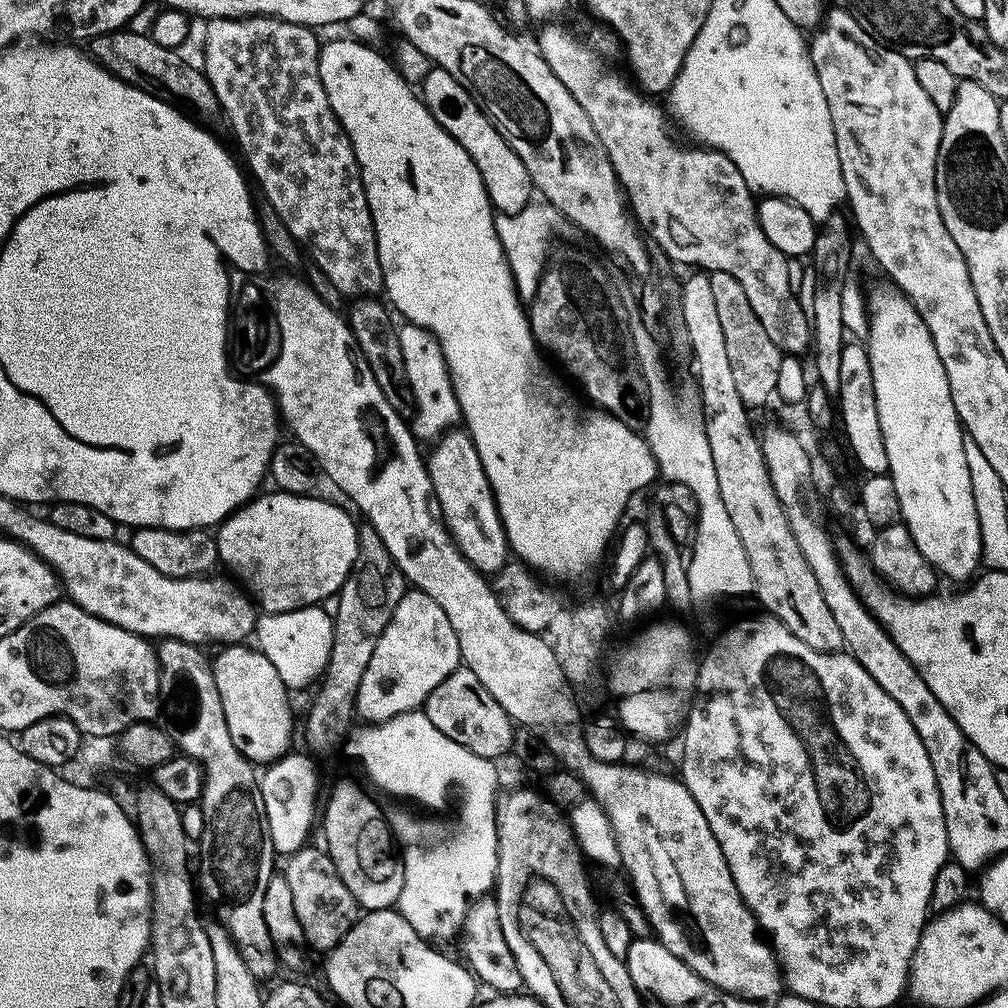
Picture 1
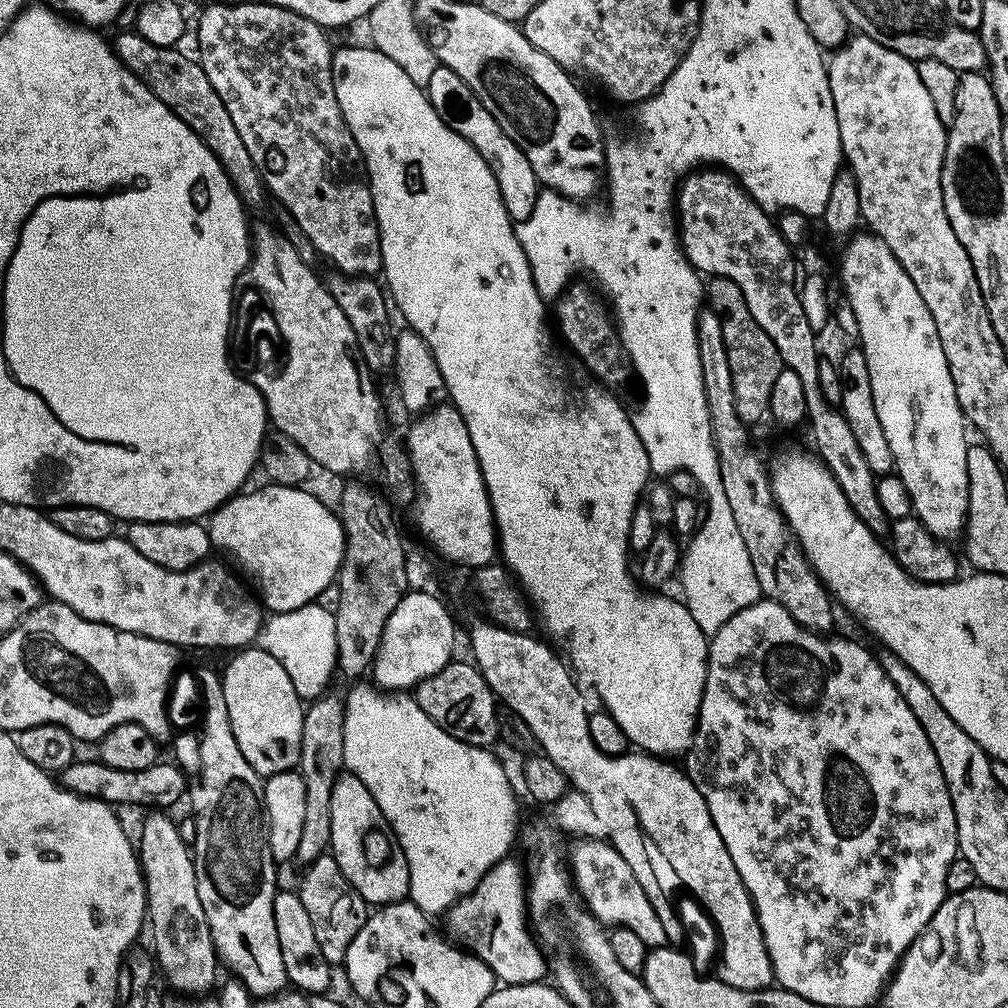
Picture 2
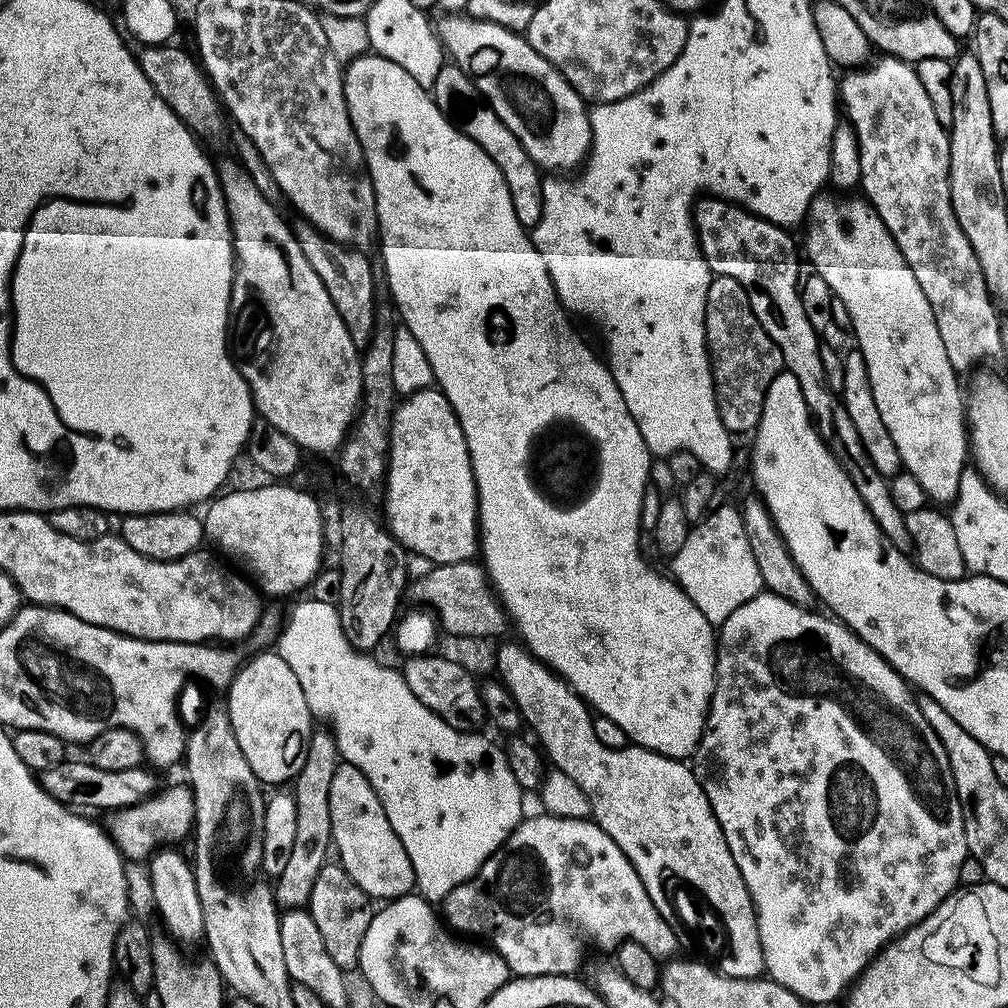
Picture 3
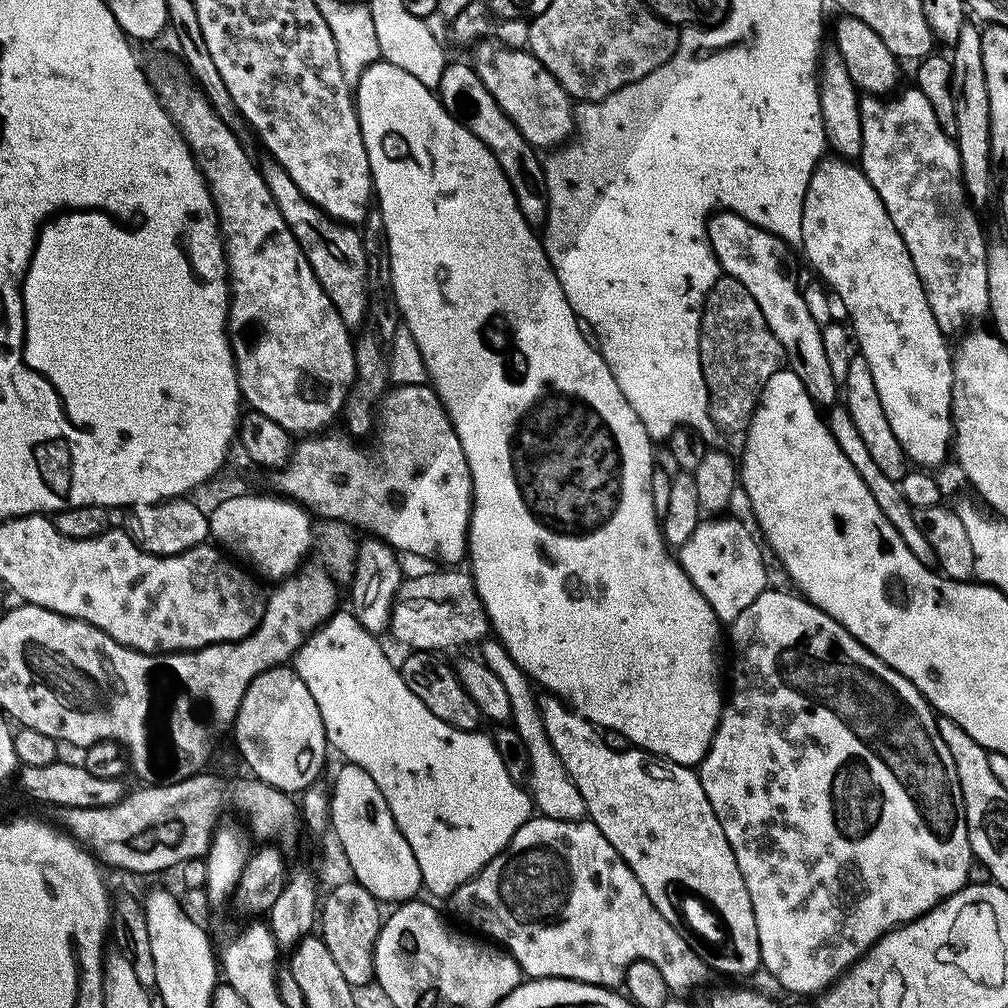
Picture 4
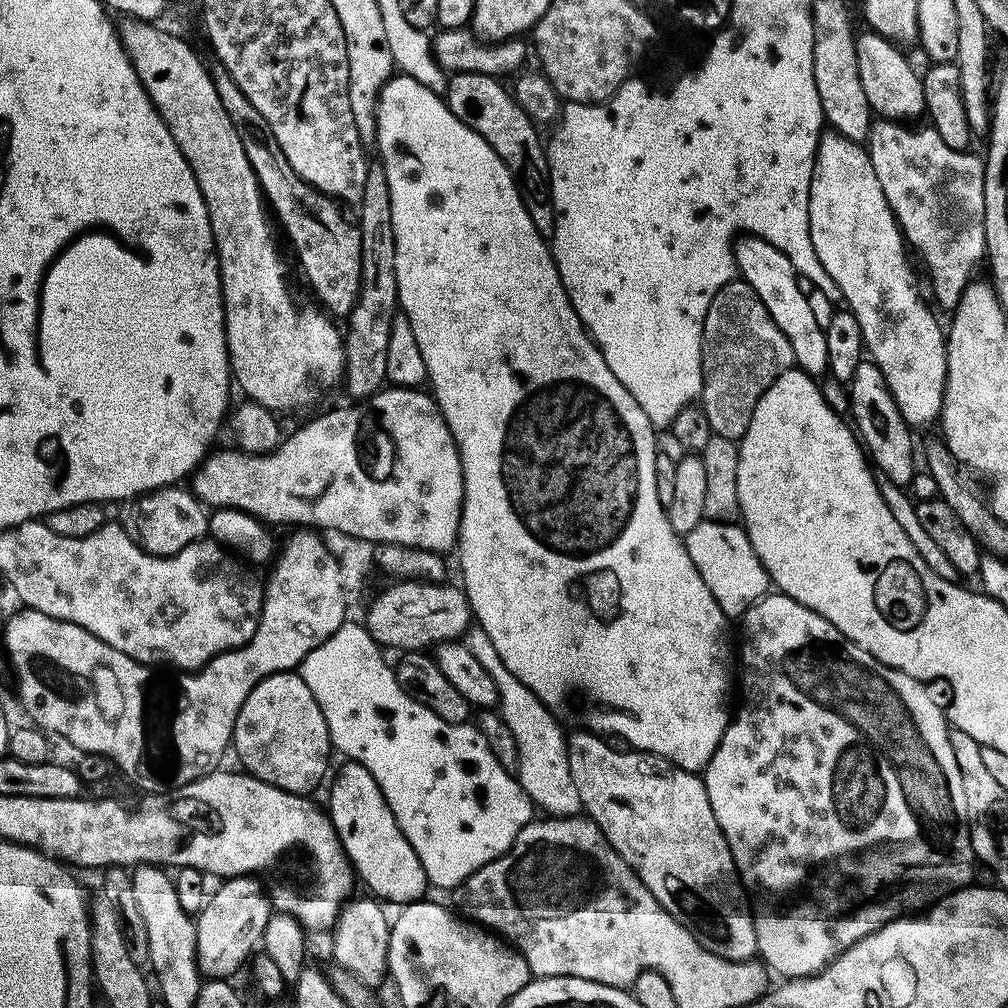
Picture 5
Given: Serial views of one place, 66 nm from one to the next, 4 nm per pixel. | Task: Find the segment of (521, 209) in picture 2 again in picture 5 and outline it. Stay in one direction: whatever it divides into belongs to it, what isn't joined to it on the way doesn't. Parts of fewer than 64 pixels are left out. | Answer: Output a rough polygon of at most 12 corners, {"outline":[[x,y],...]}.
{"outline":[[448,77],[448,109],[502,158],[541,234],[556,223],[548,153],[501,81]]}

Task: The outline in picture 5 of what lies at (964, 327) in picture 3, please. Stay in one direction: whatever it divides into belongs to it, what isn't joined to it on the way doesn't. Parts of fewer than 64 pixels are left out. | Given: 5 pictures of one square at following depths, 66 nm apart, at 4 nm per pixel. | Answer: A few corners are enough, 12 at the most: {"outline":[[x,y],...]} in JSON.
{"outline":[[877,119],[868,157],[937,302],[985,259],[984,161]]}

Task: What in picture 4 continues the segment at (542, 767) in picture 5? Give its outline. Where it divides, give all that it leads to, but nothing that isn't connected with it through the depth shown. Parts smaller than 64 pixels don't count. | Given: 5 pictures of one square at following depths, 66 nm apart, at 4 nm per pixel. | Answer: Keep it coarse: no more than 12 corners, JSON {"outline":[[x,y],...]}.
{"outline":[[495,638],[479,659],[506,686],[511,727],[526,742],[527,791],[555,820],[585,815],[540,717],[538,696]]}

